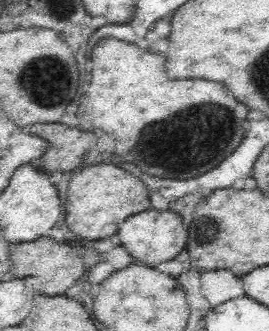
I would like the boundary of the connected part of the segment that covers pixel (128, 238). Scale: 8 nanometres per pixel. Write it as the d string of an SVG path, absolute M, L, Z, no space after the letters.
M153 207L140 214L134 214L120 223L120 238L117 242L130 253L139 264L156 266L172 260L186 246L188 230L182 224L182 218L174 211L158 211Z

